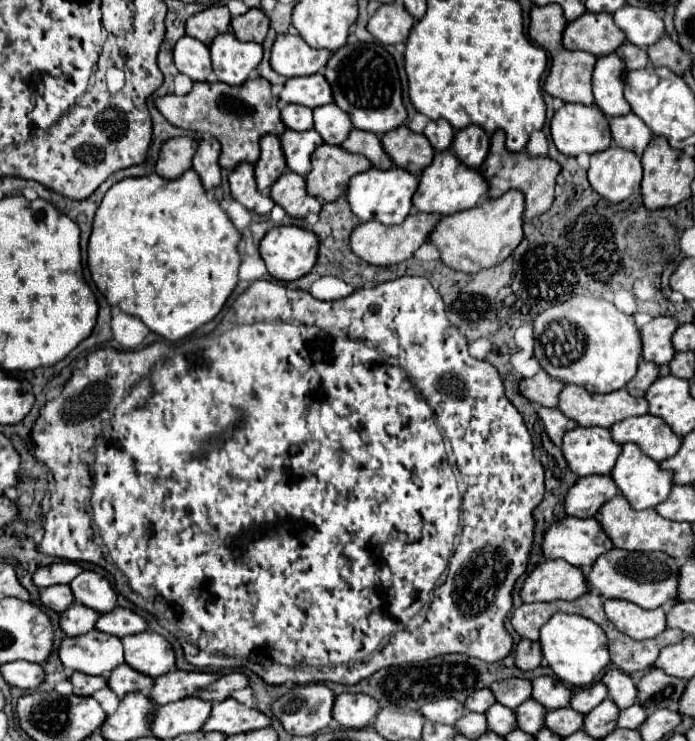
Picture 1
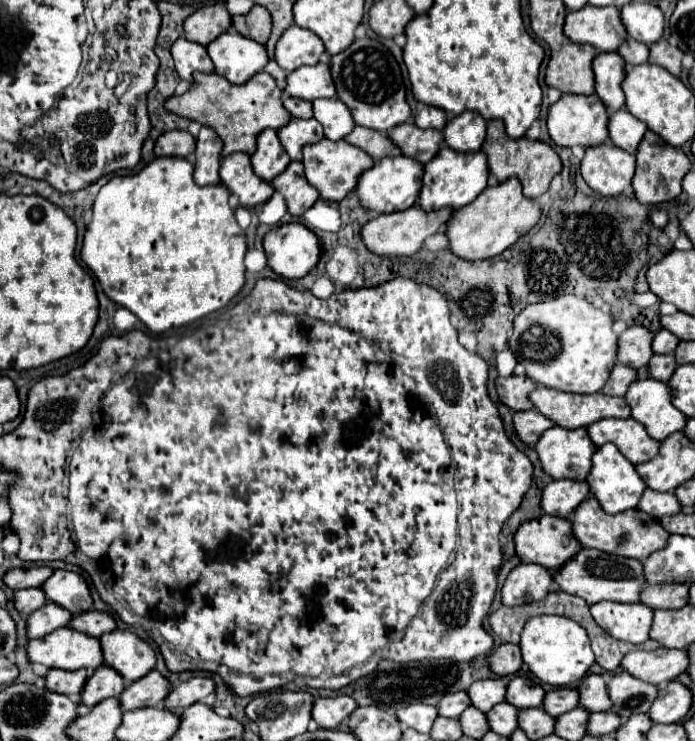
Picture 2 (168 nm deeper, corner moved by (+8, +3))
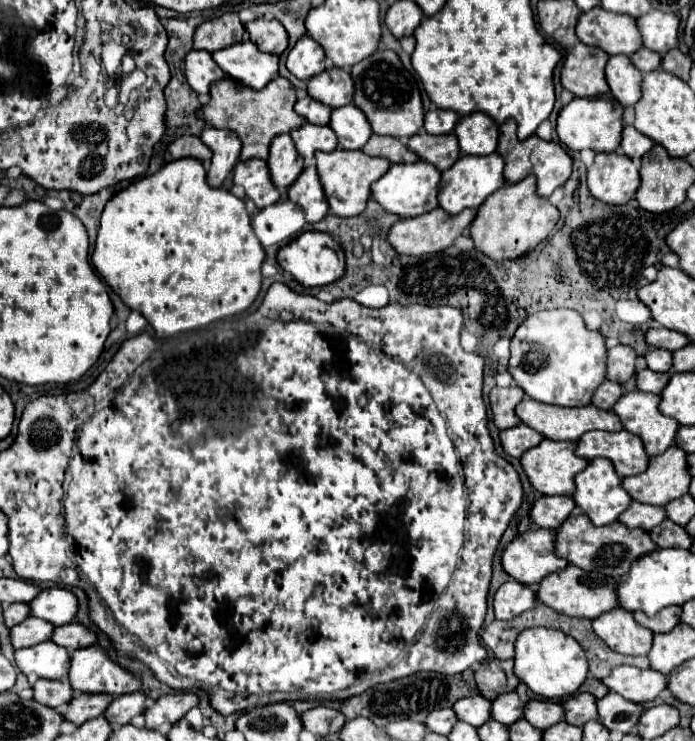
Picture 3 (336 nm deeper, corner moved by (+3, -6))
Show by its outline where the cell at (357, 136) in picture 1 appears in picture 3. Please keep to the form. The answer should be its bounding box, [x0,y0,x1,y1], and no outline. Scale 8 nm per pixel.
[362,135,418,163]

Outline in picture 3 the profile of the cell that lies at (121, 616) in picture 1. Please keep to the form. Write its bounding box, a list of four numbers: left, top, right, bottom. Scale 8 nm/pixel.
[52,623,96,651]

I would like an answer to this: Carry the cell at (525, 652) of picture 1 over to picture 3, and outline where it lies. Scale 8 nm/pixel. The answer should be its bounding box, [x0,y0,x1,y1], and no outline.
[474,659,520,701]

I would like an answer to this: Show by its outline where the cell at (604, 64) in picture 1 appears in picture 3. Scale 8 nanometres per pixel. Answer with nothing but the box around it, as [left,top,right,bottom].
[606,55,644,107]

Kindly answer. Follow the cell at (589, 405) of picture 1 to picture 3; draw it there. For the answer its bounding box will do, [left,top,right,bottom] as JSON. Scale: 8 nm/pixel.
[514,397,622,441]

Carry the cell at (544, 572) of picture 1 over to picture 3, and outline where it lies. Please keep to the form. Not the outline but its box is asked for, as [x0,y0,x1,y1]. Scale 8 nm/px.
[494,581,536,619]

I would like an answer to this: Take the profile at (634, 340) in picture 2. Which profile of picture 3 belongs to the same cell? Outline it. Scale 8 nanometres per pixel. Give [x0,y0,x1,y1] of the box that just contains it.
[606,345,636,383]

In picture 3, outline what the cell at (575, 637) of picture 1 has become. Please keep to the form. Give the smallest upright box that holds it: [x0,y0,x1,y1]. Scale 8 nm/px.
[514,627,588,699]

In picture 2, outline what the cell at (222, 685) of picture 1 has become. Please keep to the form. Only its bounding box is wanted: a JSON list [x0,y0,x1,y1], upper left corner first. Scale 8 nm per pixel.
[167,676,215,710]

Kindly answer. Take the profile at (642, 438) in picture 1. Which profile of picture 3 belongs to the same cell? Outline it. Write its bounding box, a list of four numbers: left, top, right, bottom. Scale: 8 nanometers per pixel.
[576,431,648,477]

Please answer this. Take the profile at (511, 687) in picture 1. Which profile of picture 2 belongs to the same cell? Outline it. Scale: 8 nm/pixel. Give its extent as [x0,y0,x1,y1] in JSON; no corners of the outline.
[467,678,505,712]

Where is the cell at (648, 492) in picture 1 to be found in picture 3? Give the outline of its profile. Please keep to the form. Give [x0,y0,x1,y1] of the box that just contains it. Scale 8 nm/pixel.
[572,457,632,527]

